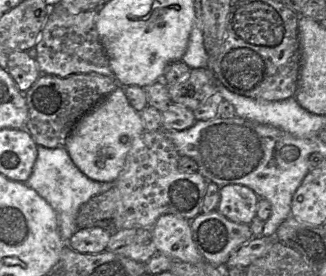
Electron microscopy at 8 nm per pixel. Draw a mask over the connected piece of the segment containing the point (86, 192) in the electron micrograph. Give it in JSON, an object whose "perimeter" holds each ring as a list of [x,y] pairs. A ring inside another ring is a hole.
{"perimeter":[[[37,145],[37,158],[31,175],[25,183],[53,208],[57,216],[60,236],[67,245],[71,236],[78,229],[76,217],[80,207],[93,196],[114,186],[114,181],[98,182],[88,178],[73,163],[64,146],[47,148],[42,145]]]}

